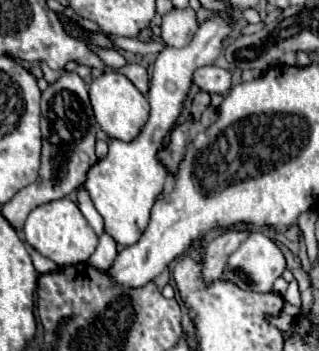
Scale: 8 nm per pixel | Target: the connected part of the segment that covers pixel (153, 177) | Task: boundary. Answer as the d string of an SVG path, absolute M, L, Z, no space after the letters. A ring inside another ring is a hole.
M210 18L206 20L198 32L194 34L194 40L176 50L176 48L164 48L154 64L154 72L150 78L150 118L146 126L142 128L140 136L132 142L120 142L110 140L110 152L106 158L98 160L90 170L88 178L84 182L86 190L90 192L90 198L104 218L104 230L120 244L120 246L132 246L140 240L142 232L148 228L150 222L150 210L154 206L156 196L162 192L168 170L166 166L156 158L158 148L162 148L166 136L174 130L176 120L180 112L184 110L184 102L192 88L192 76L198 68L214 64L222 46L224 36L232 30L232 20L226 18Z

